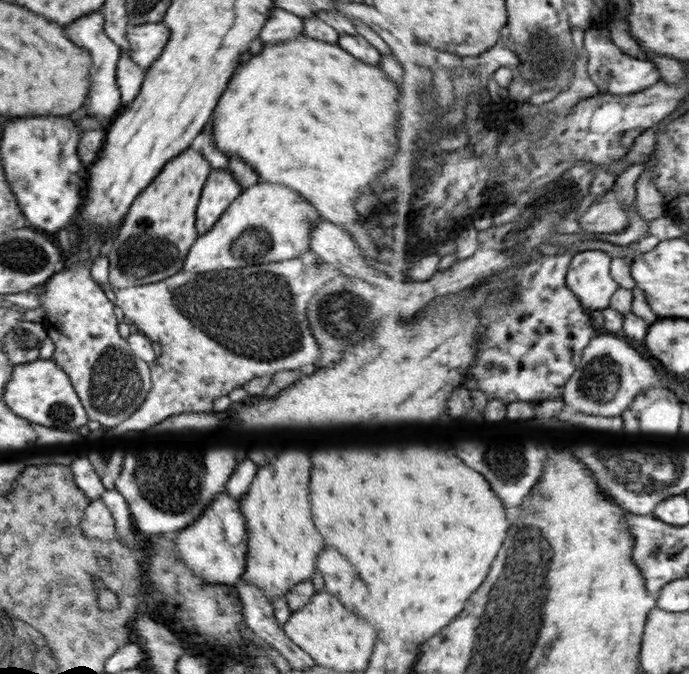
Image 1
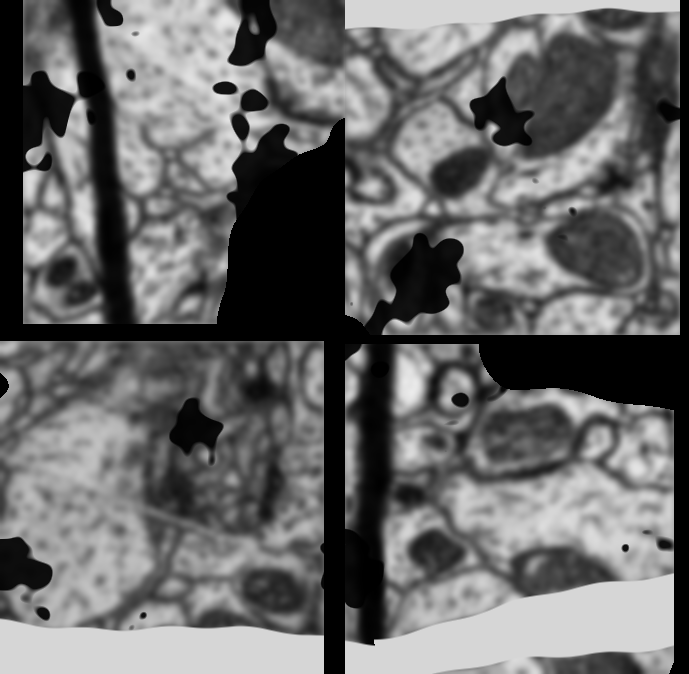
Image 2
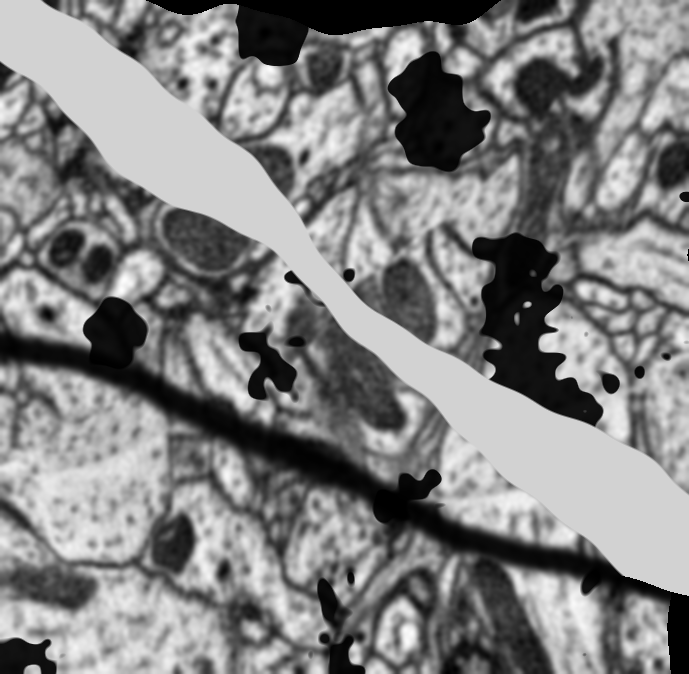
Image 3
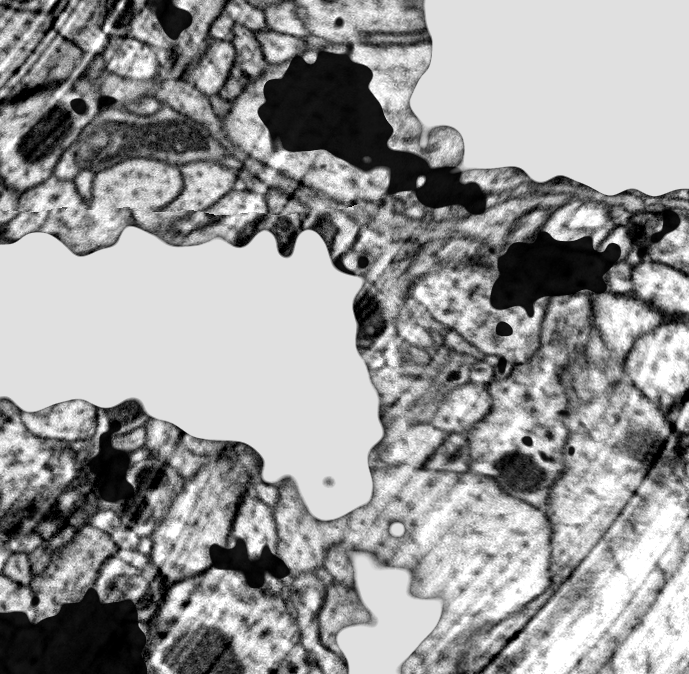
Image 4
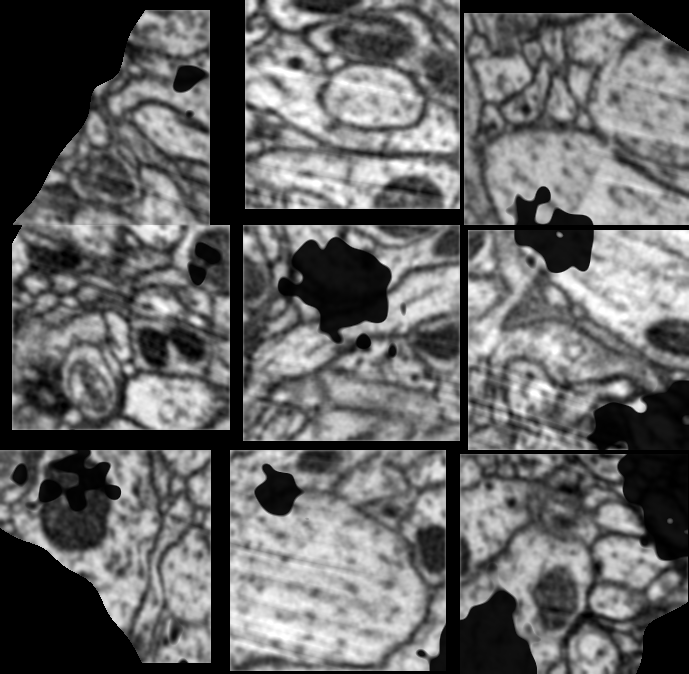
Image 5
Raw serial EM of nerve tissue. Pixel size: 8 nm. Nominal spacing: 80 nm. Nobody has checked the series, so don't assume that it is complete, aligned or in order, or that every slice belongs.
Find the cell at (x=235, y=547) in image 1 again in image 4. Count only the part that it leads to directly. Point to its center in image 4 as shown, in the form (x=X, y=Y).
(x=254, y=536)

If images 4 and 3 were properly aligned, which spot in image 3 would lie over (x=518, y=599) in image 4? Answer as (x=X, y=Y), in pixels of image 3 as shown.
(x=50, y=541)

